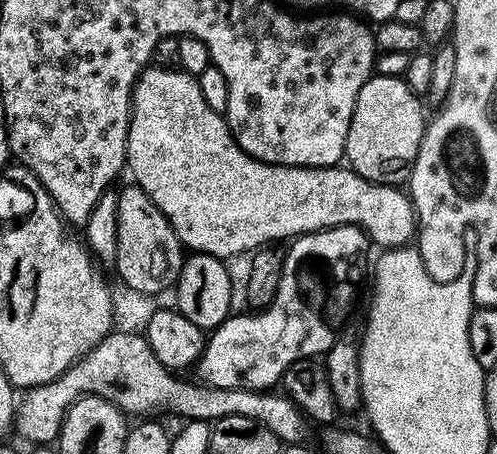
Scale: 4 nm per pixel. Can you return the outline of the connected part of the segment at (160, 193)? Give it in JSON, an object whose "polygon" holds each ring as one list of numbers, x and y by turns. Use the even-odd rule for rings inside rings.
{"polygon":[[150,64,146,66,140,78,133,86,133,107,129,113,129,131,127,132,127,148,125,149,125,161,128,173,133,173,132,181,155,200,159,212,167,216,171,228,179,236,182,247,186,251,198,254,210,254,222,260,230,260,236,254,248,255,254,250,268,247,270,243,277,244,280,238,292,240,301,237,302,234,310,234,316,230,326,230,332,226,355,225,365,231,367,238,374,247,396,248,399,246,410,245,414,241,415,235,419,230,417,221,417,211,413,209,413,199,409,197,404,189,395,186,384,186,375,184,363,176,359,176,355,171,349,169,348,165,338,164,336,166,272,166,266,162,260,162,257,158,252,158,250,154,245,154,239,148,239,144,233,138,229,126,224,117,215,108,207,105,207,100,203,100,203,92,199,92,199,84,196,77,185,73,180,68,170,68,168,66,158,66]]}

